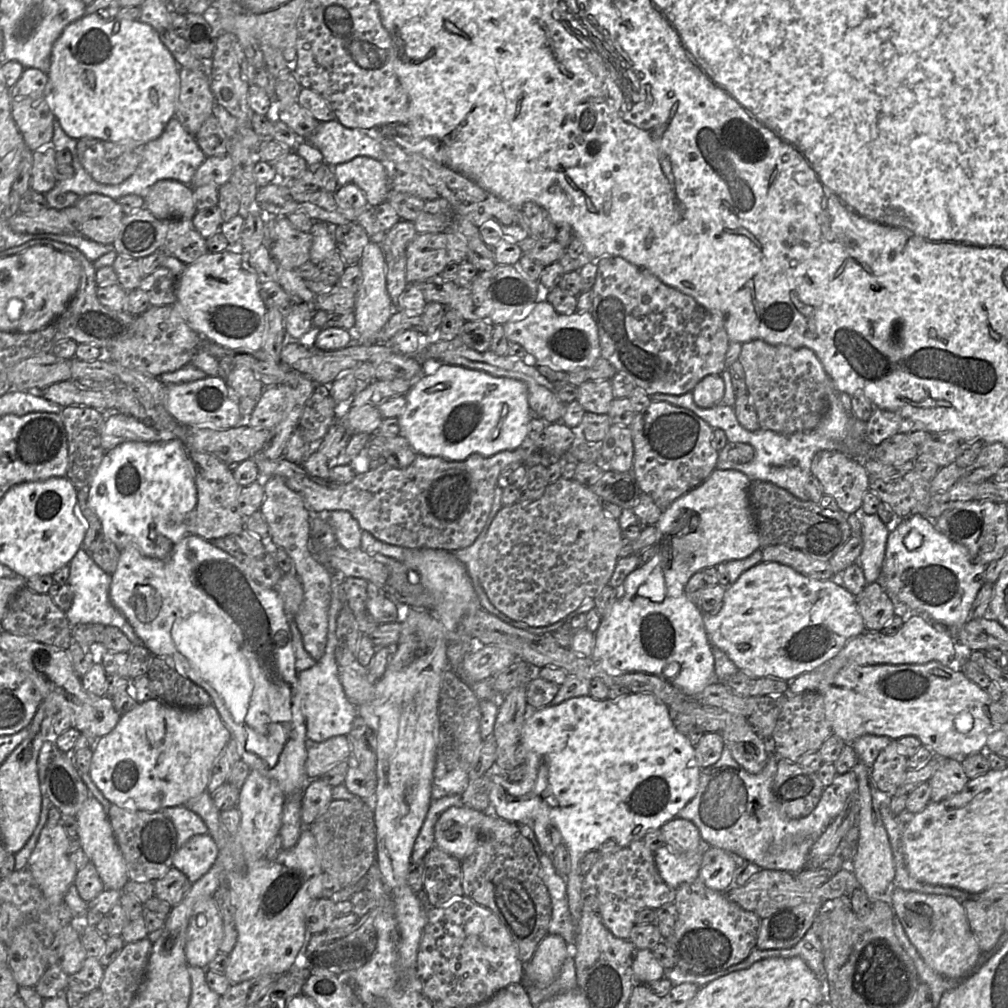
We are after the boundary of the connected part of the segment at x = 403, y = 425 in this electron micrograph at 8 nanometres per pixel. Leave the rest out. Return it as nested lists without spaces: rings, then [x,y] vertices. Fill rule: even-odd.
[[[425,360],[422,365],[424,374],[404,395],[406,406],[397,417],[399,435],[409,442],[417,455],[460,462],[472,454],[491,457],[525,443],[533,415],[524,382],[432,360]]]

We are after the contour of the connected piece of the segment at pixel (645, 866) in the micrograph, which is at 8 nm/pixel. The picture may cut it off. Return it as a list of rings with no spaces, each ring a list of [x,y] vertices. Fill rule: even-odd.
[[[642,839],[634,840],[613,852],[600,852],[582,881],[584,896],[595,896],[599,900],[599,916],[605,927],[614,936],[624,940],[629,940],[638,911],[674,903],[676,890],[663,881],[655,865],[654,852]]]

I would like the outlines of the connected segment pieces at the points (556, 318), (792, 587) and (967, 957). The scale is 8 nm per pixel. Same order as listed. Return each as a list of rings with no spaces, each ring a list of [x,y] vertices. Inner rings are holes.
[[[538,300],[524,315],[503,324],[509,342],[520,344],[535,364],[571,372],[588,369],[601,356],[598,327],[591,312],[560,314],[545,300]]]
[[[760,562],[726,587],[723,604],[716,614],[703,613],[712,646],[724,651],[738,670],[757,677],[788,681],[835,657],[853,638],[866,631],[855,596],[832,579],[817,580],[778,562]]]
[[[894,887],[890,904],[907,937],[932,970],[948,978],[967,978],[972,974],[982,952],[962,903],[947,895],[924,894]]]

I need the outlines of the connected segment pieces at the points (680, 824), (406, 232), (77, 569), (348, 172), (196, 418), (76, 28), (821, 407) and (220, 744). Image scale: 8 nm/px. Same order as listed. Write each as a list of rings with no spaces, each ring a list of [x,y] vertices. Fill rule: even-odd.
[[[675,817],[660,829],[664,845],[677,854],[705,851],[705,844],[696,825],[688,819]]]
[[[400,219],[382,235],[381,248],[386,262],[386,287],[395,310],[397,301],[409,285],[406,280],[406,249],[416,234],[413,222]]]
[[[82,547],[69,563],[69,579],[67,583],[73,591],[73,602],[69,610],[64,613],[71,626],[80,623],[98,623],[104,626],[113,626],[118,628],[132,645],[143,645],[142,640],[137,636],[131,624],[110,600],[111,575],[101,569],[92,560],[90,553]]]
[[[357,156],[331,167],[338,185],[357,185],[363,191],[370,207],[387,200],[390,190],[390,166],[386,163],[371,157]]]
[[[207,376],[192,382],[170,384],[164,387],[164,406],[180,424],[211,430],[226,430],[247,426],[239,411],[239,399],[219,376]]]
[[[88,14],[66,26],[55,41],[46,94],[55,118],[71,138],[146,144],[158,138],[175,115],[180,89],[179,68],[150,25],[139,20]]]
[[[762,340],[742,343],[740,356],[748,389],[753,401],[760,427],[780,434],[793,434],[816,429],[826,408],[829,386],[832,379],[825,372],[813,351],[806,347],[792,348],[784,345],[771,345]]]
[[[153,698],[122,715],[116,726],[96,741],[88,774],[109,802],[127,810],[154,812],[164,807],[183,806],[190,798],[206,791],[211,769],[230,737],[212,704],[180,708]]]

